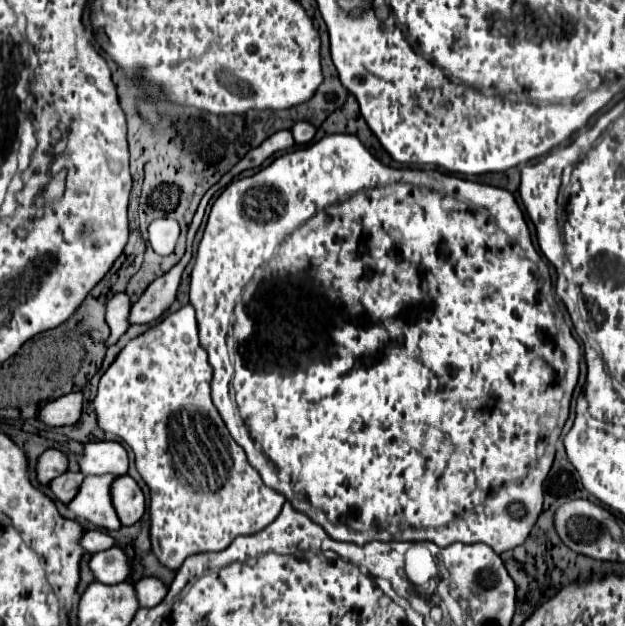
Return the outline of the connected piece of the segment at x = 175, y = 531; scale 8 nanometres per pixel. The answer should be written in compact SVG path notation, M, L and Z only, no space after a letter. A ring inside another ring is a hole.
M187 303L187 305L183 305L179 311L175 311L175 313L169 313L163 321L159 321L157 325L153 325L151 329L147 329L143 335L139 335L139 337L135 337L133 341L129 341L125 347L123 347L123 351L117 355L117 359L111 363L111 367L103 373L103 377L101 377L101 381L99 381L99 387L97 387L97 395L95 395L95 399L93 399L93 405L95 405L95 413L97 413L97 423L99 423L99 427L105 431L105 433L113 433L113 435L119 435L131 449L133 449L133 455L135 455L135 467L137 467L137 471L139 471L139 475L143 477L143 481L147 483L147 487L149 487L149 495L151 495L151 505L149 505L149 517L151 517L151 521L153 521L153 533L151 533L151 529L149 529L149 537L151 537L151 551L155 553L155 557L157 557L157 561L163 565L163 567L167 567L167 569L171 569L171 571L177 571L179 567L181 567L181 563L189 557L189 555L195 555L195 553L211 553L211 551L223 551L223 549L227 549L229 547L229 543L235 539L235 537L239 537L239 535L253 535L253 533L259 533L259 531L263 531L277 515L279 515L279 511L281 511L281 507L283 507L283 503L285 503L285 497L283 497L283 493L279 493L279 491L275 491L275 489L271 489L271 487L267 487L265 483L263 483L263 479L259 477L259 473L257 473L257 469L255 467L251 467L249 463L247 463L247 457L245 457L245 453L243 453L243 449L233 441L233 437L229 435L229 431L227 431L227 427L225 427L225 423L223 423L223 419L221 419L221 415L219 415L219 411L215 409L215 405L213 405L213 401L211 401L211 389L209 389L209 381L211 381L211 365L207 363L207 351L201 347L201 343L199 343L199 329L197 329L197 319L195 319L195 309L193 309L193 305L191 303ZM207 459L225 459L225 473L221 475L221 471L219 471L219 467L215 467L215 463L207 463ZM199 475L209 475L209 483L213 481L213 477L215 477L215 489L199 489ZM217 477L223 477L223 483L219 485L217 483Z

